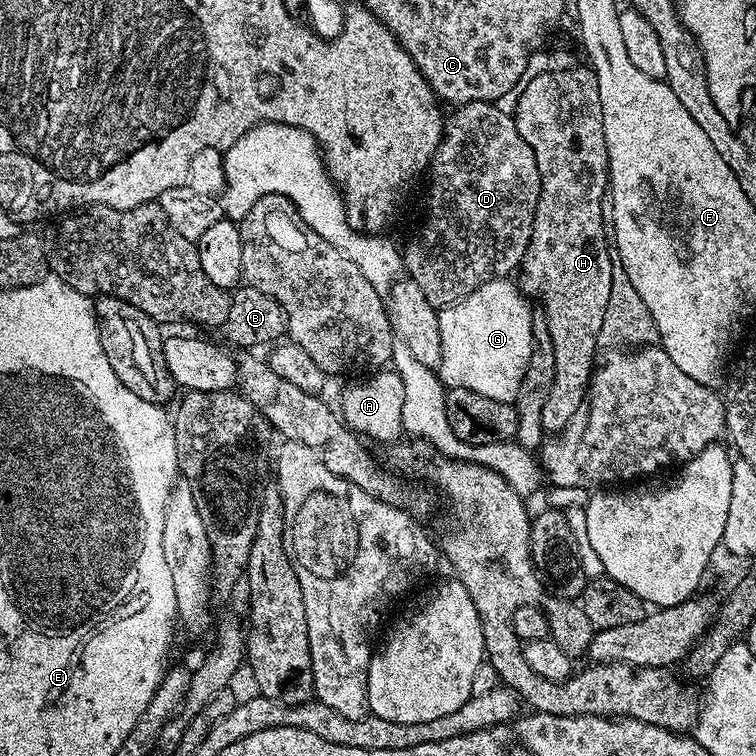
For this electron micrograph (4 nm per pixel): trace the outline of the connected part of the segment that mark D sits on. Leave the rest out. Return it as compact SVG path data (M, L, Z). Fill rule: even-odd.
M470 102L459 105L453 112L456 113L445 119L444 132L440 135L440 144L436 148L431 165L426 172L426 177L428 176L428 201L424 204L424 221L421 222L416 236L410 237L408 245L403 245L402 248L407 275L418 282L422 294L426 294L426 302L430 302L430 306L434 306L437 310L457 304L459 300L469 296L472 291L484 283L507 277L510 274L507 272L515 273L519 269L532 237L534 214L540 197L540 175L538 174L538 162L534 162L534 150L530 150L530 146L526 146L526 138L522 138L522 134L518 134L515 119L501 112L499 103Z

